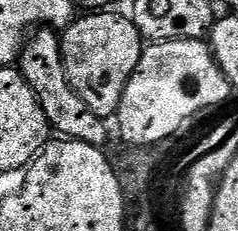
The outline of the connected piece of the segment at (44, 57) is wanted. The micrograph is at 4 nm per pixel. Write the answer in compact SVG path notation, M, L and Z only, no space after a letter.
M50 26L36 27L24 43L17 67L25 82L29 82L33 94L37 94L37 102L41 102L41 110L45 110L48 122L60 137L80 140L94 148L103 148L106 145L108 121L102 116L93 114L93 110L89 110L89 106L81 102L77 90L69 86L69 78L65 74L61 36L56 29Z

